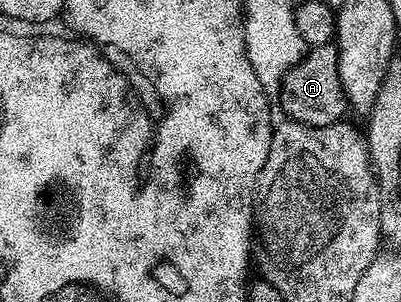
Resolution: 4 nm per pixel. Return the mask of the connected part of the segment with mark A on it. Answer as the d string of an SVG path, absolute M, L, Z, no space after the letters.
M334 44L316 45L306 50L305 56L292 66L283 77L281 98L288 118L297 123L313 127L336 124L349 106L343 95L343 84L339 81L339 50Z

